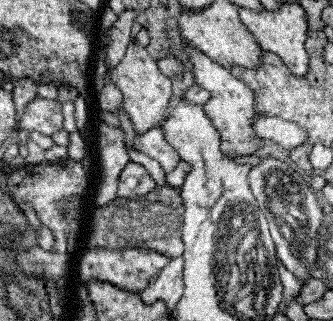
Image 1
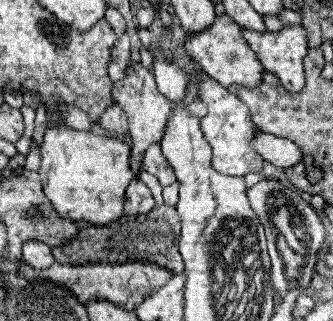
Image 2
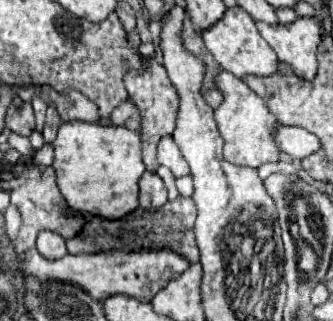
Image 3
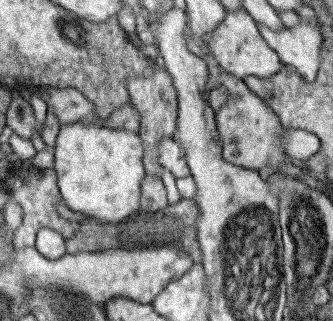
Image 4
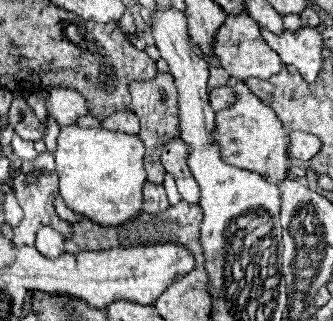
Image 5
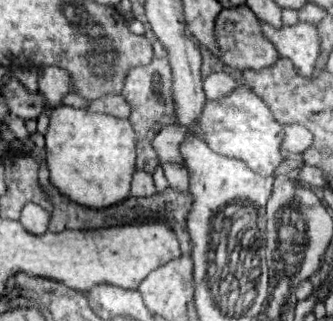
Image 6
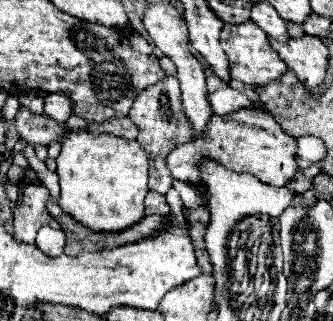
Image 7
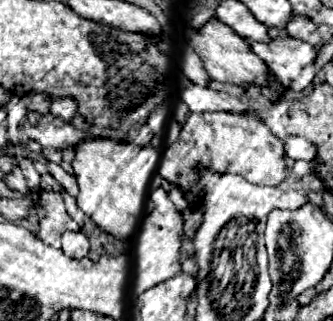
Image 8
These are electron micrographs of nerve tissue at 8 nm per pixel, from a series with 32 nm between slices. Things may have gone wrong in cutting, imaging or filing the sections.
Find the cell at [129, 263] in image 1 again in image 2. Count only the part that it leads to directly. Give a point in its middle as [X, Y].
[128, 285]

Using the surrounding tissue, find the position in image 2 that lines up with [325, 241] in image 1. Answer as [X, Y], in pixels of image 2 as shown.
[320, 259]

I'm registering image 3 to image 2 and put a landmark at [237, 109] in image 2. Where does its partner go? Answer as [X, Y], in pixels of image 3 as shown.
[248, 98]

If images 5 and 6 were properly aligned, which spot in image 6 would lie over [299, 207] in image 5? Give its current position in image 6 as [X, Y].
[286, 198]

